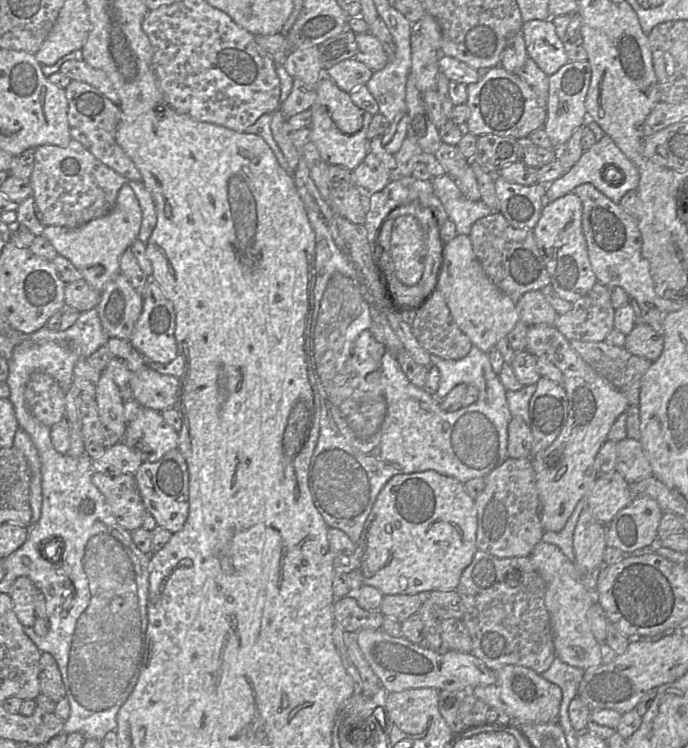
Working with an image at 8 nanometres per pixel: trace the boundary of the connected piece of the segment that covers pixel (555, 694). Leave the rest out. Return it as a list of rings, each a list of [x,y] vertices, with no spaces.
[[[505,665],[497,673],[497,681],[492,685],[474,687],[477,699],[485,702],[490,708],[503,710],[510,719],[508,722],[521,727],[523,724],[539,724],[558,721],[562,691],[559,686],[544,679],[534,670],[518,665]]]

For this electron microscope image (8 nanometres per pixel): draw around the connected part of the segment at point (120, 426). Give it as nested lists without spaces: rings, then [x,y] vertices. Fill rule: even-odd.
[[[102,372],[96,386],[98,414],[103,425],[123,442],[126,421],[120,388],[107,372]]]

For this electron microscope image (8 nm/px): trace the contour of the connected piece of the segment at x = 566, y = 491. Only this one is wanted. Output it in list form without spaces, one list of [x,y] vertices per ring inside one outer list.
[[[530,325],[525,350],[535,357],[546,358],[560,369],[568,400],[567,419],[558,437],[549,447],[530,456],[541,502],[542,526],[545,532],[558,532],[597,480],[595,457],[607,441],[612,425],[627,410],[629,403],[623,393],[581,358],[555,326]]]

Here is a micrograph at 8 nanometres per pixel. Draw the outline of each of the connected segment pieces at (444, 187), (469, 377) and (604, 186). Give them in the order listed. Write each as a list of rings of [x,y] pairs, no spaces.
[[[449,175],[431,178],[435,196],[440,200],[448,219],[454,223],[457,235],[468,235],[472,225],[485,216],[499,213],[483,201],[466,199]]]
[[[472,346],[469,353],[459,360],[446,360],[430,354],[431,365],[438,368],[440,381],[435,393],[437,399],[445,397],[458,384],[471,384],[485,389],[486,384],[493,385],[499,378],[490,364],[488,353]]]
[[[592,119],[584,123],[594,134],[596,143],[588,150],[583,151],[580,159],[563,177],[553,181],[546,187],[544,204],[552,202],[568,193],[581,184],[589,183],[613,202],[619,204],[623,196],[638,187],[640,174],[637,167],[616,146],[614,141]]]

